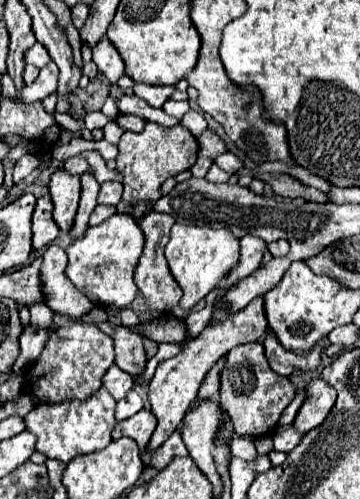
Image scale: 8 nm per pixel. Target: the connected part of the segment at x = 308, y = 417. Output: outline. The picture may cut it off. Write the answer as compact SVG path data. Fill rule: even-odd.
M323 378L311 380L311 384L307 386L307 392L309 392L309 398L301 406L301 410L293 422L293 428L303 434L317 428L327 418L327 414L331 412L333 404L335 404L335 398L337 398L335 388L331 384L327 384Z

